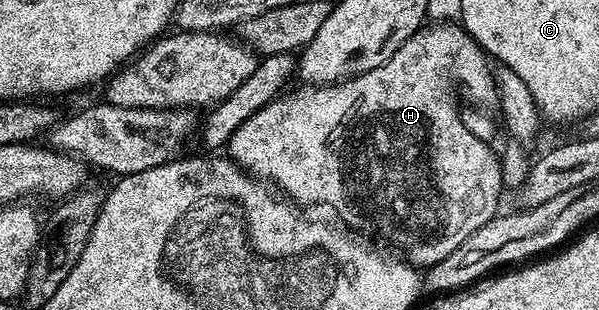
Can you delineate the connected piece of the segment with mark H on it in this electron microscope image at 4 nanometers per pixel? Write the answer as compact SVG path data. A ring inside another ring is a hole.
M425 24L374 71L334 85L300 87L304 89L275 97L233 131L226 146L227 156L244 172L271 183L293 202L301 206L329 205L349 221L349 226L369 221L388 233L411 264L433 265L446 259L454 247L466 243L501 208L500 189L505 184L497 152L466 129L460 118L461 106L456 106L459 85L476 101L491 102L495 98L496 78L493 66L488 64L488 54L463 25Z

